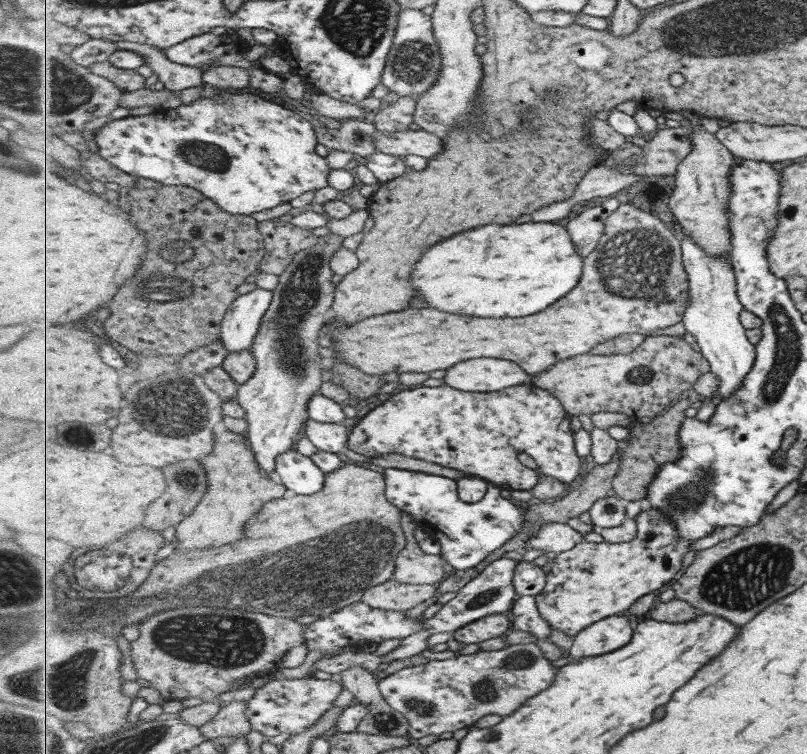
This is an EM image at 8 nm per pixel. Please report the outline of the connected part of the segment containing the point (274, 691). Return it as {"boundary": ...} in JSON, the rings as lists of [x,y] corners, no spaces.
{"boundary":[[[305,677],[300,680],[276,679],[265,687],[257,690],[249,700],[247,715],[252,729],[265,736],[279,736],[289,734],[290,737],[298,736],[314,728],[327,712],[333,709],[337,696],[344,690],[342,681],[316,680]]]}

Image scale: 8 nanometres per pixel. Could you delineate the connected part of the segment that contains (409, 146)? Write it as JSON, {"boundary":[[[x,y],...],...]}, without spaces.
{"boundary":[[[407,130],[407,132],[375,132],[375,147],[378,151],[396,157],[421,156],[431,160],[445,150],[443,138],[426,130]]]}

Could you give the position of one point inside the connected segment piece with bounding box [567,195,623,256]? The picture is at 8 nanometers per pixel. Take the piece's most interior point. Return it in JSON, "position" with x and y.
{"position":[587,229]}

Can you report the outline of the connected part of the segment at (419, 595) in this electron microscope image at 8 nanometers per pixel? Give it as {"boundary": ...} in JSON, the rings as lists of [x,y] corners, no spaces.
{"boundary":[[[393,578],[365,591],[362,601],[381,610],[405,611],[433,598],[437,589],[433,584],[403,584]]]}

